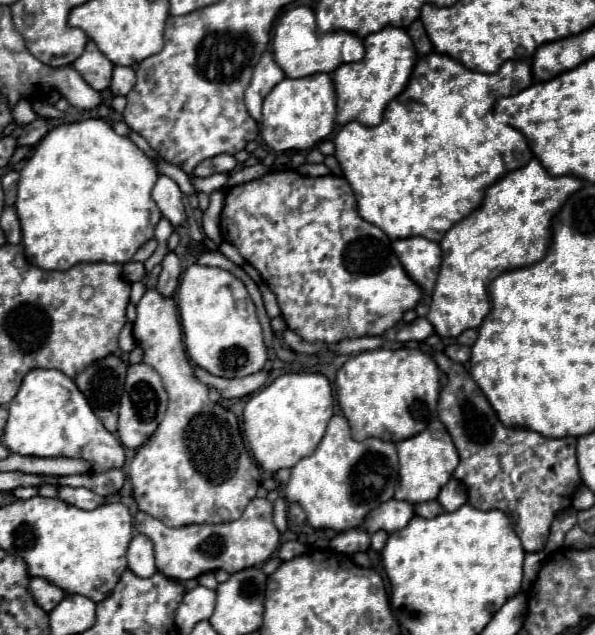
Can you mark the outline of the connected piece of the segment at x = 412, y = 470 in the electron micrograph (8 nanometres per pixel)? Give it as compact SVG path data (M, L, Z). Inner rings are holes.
M434 419L426 431L400 441L398 445L398 457L400 457L400 483L396 487L396 499L408 501L412 505L430 501L438 497L438 491L450 481L454 469L458 467L458 451L450 439L450 433L442 425L440 419Z

